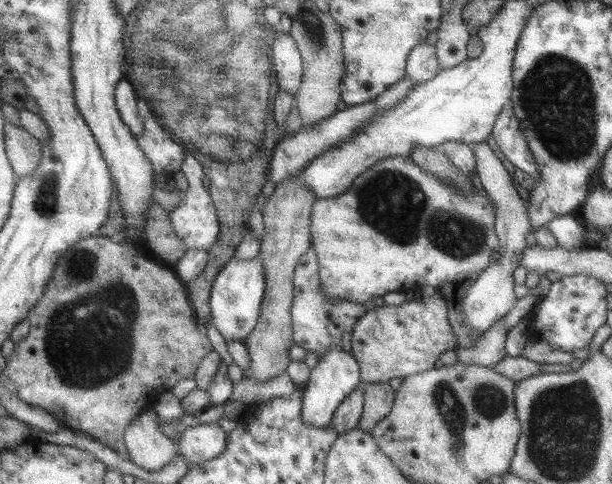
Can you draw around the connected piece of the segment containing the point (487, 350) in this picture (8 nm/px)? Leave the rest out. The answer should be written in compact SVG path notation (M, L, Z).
M499 318L489 329L485 330L485 333L480 335L471 349L456 348L457 363L494 367L508 355L505 352L507 334L508 329L505 327L505 322L503 318Z

